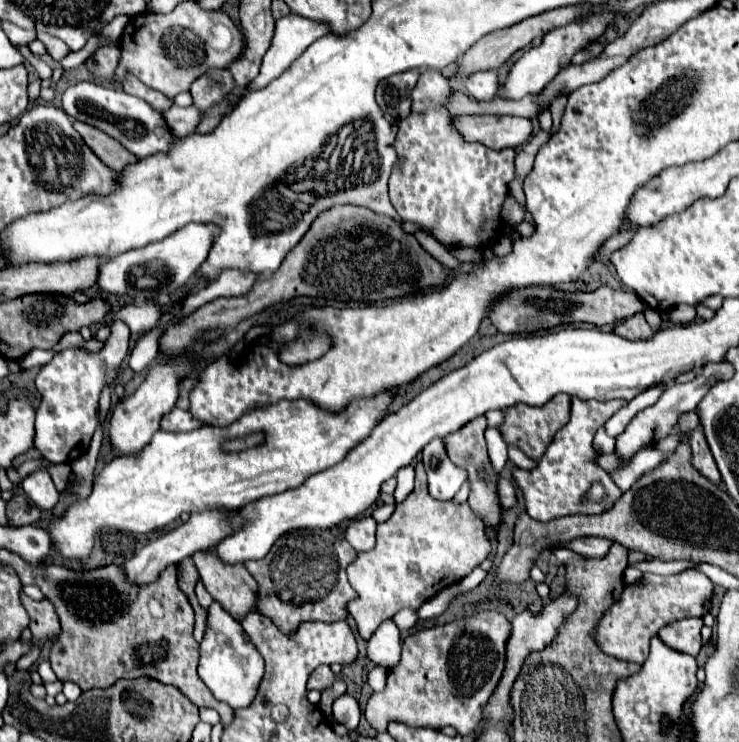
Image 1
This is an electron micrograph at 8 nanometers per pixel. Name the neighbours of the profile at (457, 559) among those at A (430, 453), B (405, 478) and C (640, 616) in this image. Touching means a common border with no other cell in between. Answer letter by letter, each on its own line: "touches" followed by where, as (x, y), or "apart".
A: touches (427, 486)
B: touches (412, 489)
C: apart

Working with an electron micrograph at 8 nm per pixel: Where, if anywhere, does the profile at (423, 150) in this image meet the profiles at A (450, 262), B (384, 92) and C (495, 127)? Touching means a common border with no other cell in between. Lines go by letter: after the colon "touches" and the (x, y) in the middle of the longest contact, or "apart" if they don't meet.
A: touches (434, 237)
B: touches (411, 97)
C: touches (476, 143)

